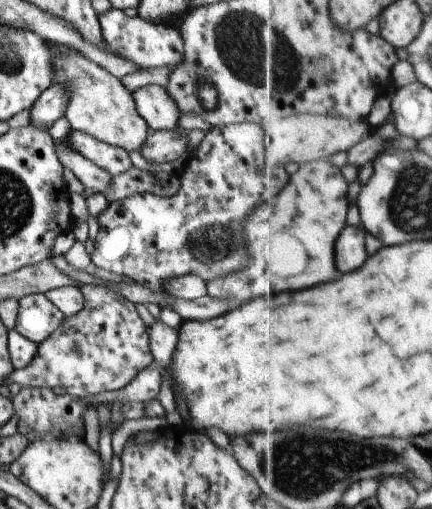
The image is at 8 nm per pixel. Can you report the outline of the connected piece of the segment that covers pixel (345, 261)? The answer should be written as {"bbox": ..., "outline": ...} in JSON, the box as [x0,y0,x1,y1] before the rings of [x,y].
{"bbox":[337,225,369,273],"outline":[[[346,225],[337,239],[337,265],[343,273],[355,271],[359,267],[363,267],[369,259],[369,251],[367,251],[367,233],[368,230],[363,225],[361,227],[353,227]]]}

